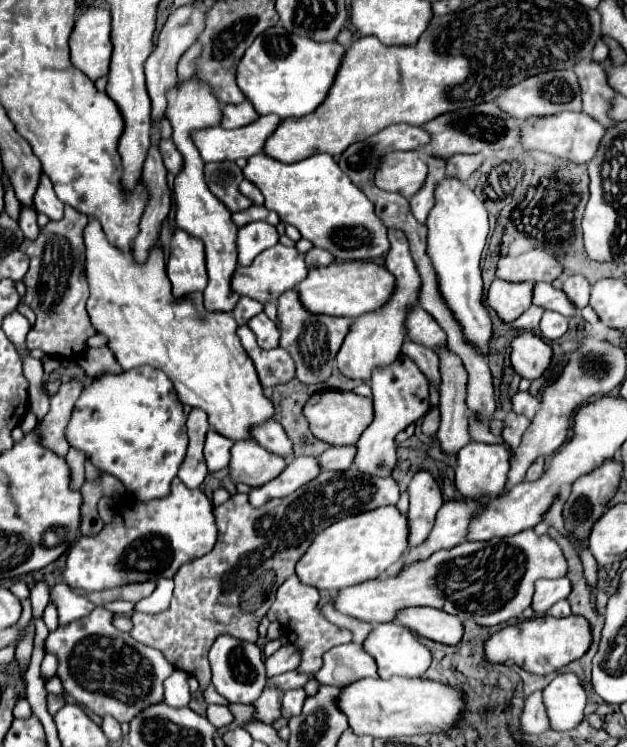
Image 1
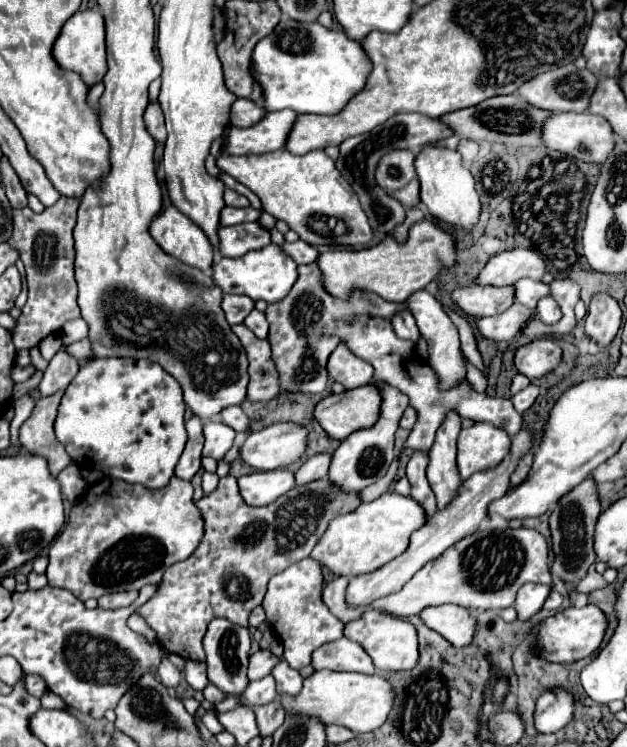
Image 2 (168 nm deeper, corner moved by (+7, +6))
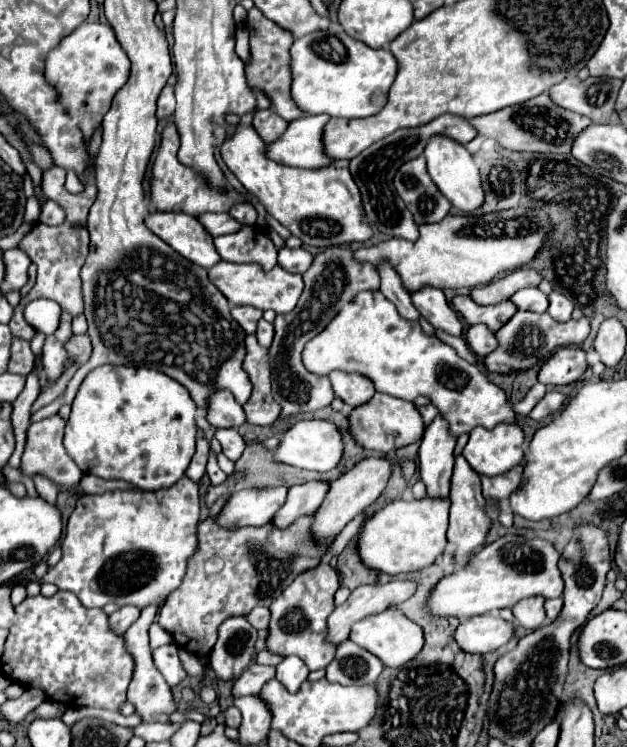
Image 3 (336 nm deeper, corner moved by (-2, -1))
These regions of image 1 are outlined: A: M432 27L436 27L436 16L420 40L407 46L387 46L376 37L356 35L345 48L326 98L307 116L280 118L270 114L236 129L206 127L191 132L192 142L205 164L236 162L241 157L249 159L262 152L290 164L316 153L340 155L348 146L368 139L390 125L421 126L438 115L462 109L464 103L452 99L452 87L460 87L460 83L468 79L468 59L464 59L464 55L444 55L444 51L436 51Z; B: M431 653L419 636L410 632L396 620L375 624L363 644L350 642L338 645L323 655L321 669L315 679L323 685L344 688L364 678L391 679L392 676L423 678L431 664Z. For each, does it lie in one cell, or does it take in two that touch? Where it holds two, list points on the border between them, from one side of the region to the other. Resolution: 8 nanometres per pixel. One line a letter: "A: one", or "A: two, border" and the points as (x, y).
A: two, border (281, 118), (264, 142), (263, 151)
B: two, border (363, 644), (363, 648), (375, 660), (376, 671), (379, 677)

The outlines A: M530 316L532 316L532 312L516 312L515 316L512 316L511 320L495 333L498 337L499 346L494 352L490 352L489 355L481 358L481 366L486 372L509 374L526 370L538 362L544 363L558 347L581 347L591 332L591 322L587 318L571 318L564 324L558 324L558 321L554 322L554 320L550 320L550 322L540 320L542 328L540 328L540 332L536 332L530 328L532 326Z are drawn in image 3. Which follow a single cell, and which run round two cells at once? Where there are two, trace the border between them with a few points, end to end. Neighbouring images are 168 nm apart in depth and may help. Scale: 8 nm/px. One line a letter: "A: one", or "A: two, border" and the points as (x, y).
A: one

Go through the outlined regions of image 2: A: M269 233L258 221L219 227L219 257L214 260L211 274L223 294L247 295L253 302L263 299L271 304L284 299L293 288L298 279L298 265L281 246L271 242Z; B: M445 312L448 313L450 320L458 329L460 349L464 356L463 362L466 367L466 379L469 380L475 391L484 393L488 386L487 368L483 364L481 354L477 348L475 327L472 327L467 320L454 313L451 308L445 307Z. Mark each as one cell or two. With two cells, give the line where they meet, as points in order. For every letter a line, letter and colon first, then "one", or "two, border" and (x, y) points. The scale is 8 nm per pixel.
A: two, border (271, 243), (261, 248), (249, 250), (237, 257), (219, 256)
B: two, border (464, 358), (475, 366), (485, 374)

